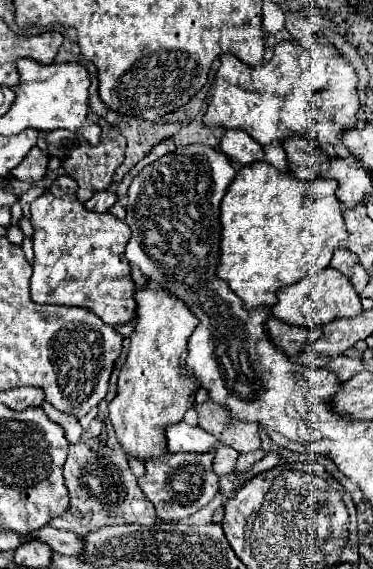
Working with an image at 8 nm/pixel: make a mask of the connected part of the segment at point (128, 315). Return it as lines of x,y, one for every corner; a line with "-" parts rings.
69,177
69,187
63,187
59,189
59,193
51,193
51,191
45,191
43,195
39,195
33,203
31,203
31,225
35,229
33,233
33,249
35,249
35,261
33,261
33,275
31,275
31,281
29,281
29,291
31,291
31,299
35,303
51,303
51,305
77,305
77,307
85,307
89,311
93,311
95,315
99,315
103,319
103,323
109,323
109,325
121,325
121,323
127,323
127,321
133,321
135,319
135,283
131,279
131,267
129,263
125,261
123,257
123,251
125,251
125,245
131,237
131,229
127,227
127,223
119,221
115,215
111,213
95,213
95,211
87,211
83,207
83,203
75,197
75,189
77,189
77,183

